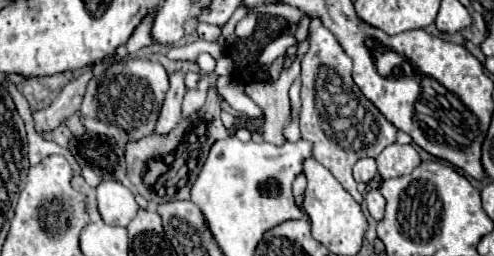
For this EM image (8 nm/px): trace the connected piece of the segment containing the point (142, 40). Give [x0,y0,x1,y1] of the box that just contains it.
[107,16,153,62]

